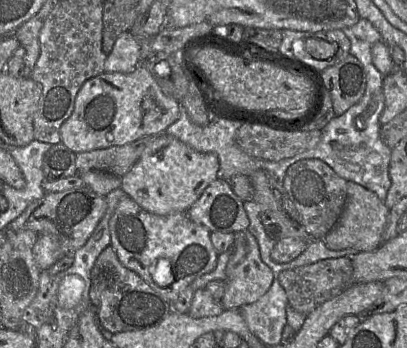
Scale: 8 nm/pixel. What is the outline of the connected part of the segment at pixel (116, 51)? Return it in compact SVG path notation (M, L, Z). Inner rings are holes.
M128 31L116 40L111 53L104 64L107 73L131 73L140 64L140 45L134 35Z

